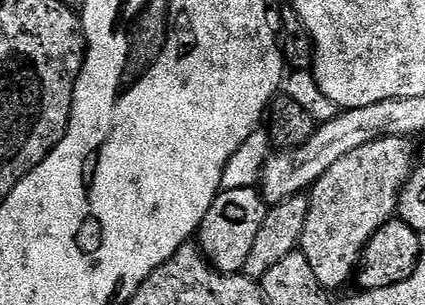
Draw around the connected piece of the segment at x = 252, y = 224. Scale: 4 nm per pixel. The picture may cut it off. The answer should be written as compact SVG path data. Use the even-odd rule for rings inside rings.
M257 186L219 191L196 236L196 242L210 265L224 275L245 272L248 253L252 253L256 233L260 233L260 225L264 225L267 210L268 204Z

